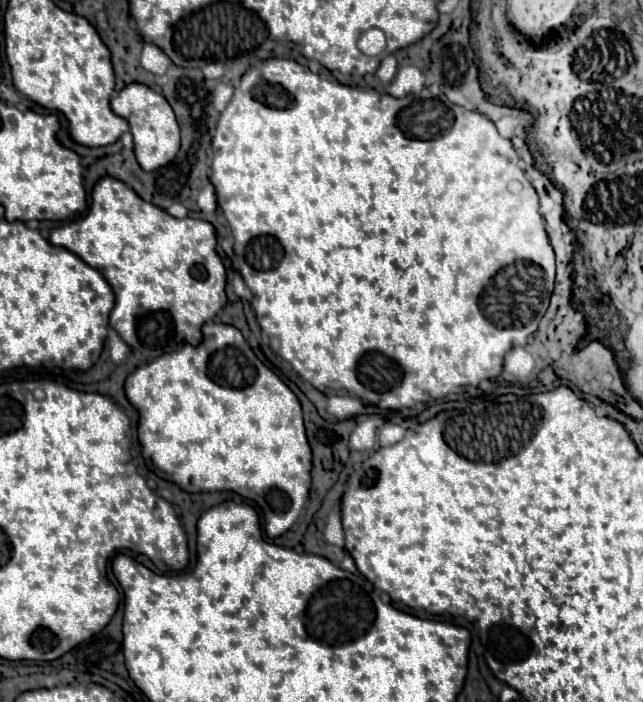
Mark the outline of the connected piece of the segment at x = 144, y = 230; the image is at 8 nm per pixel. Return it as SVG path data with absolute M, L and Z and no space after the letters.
M101 179L93 189L86 214L64 223L49 237L53 245L65 247L79 255L87 265L97 269L113 287L115 309L111 311L111 327L123 341L147 359L157 359L163 353L173 353L181 345L199 345L201 327L225 307L227 273L217 253L217 231L203 219L177 219L153 203L143 201L133 189L117 179Z

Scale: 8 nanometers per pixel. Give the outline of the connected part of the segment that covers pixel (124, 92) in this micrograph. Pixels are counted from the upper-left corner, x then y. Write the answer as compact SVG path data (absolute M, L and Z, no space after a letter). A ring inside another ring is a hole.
M129 83L111 101L111 109L129 121L131 133L135 139L135 155L137 155L139 165L145 171L159 169L159 167L167 165L169 161L173 161L173 157L177 155L177 149L181 145L179 123L175 119L171 105L167 103L167 99L161 93L157 93L155 89L141 85L141 83Z

